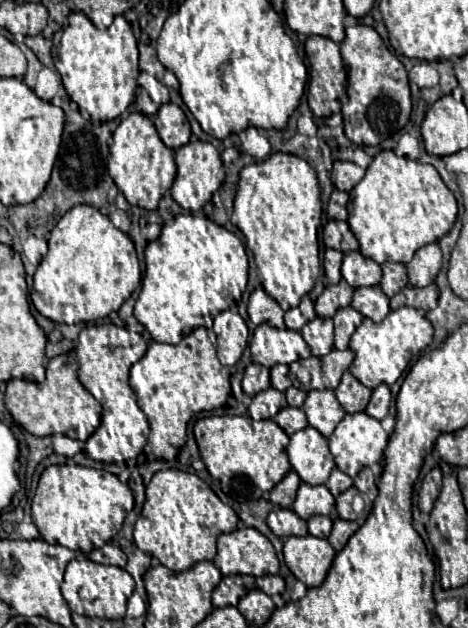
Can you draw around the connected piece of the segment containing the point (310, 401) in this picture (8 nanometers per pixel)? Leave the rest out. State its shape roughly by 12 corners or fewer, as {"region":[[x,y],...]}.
{"region":[[312,390],[304,402],[308,426],[330,438],[344,418],[332,390]]}

